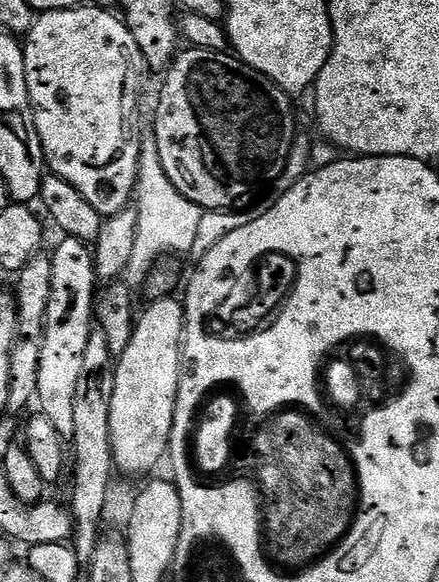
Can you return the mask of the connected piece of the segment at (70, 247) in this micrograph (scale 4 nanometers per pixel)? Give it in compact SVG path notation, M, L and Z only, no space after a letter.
M67 236L60 240L51 250L51 300L47 302L35 401L38 406L41 404L40 416L51 419L61 437L72 439L75 435L75 390L79 388L79 374L89 337L95 331L95 290L99 278L94 250L86 242Z

